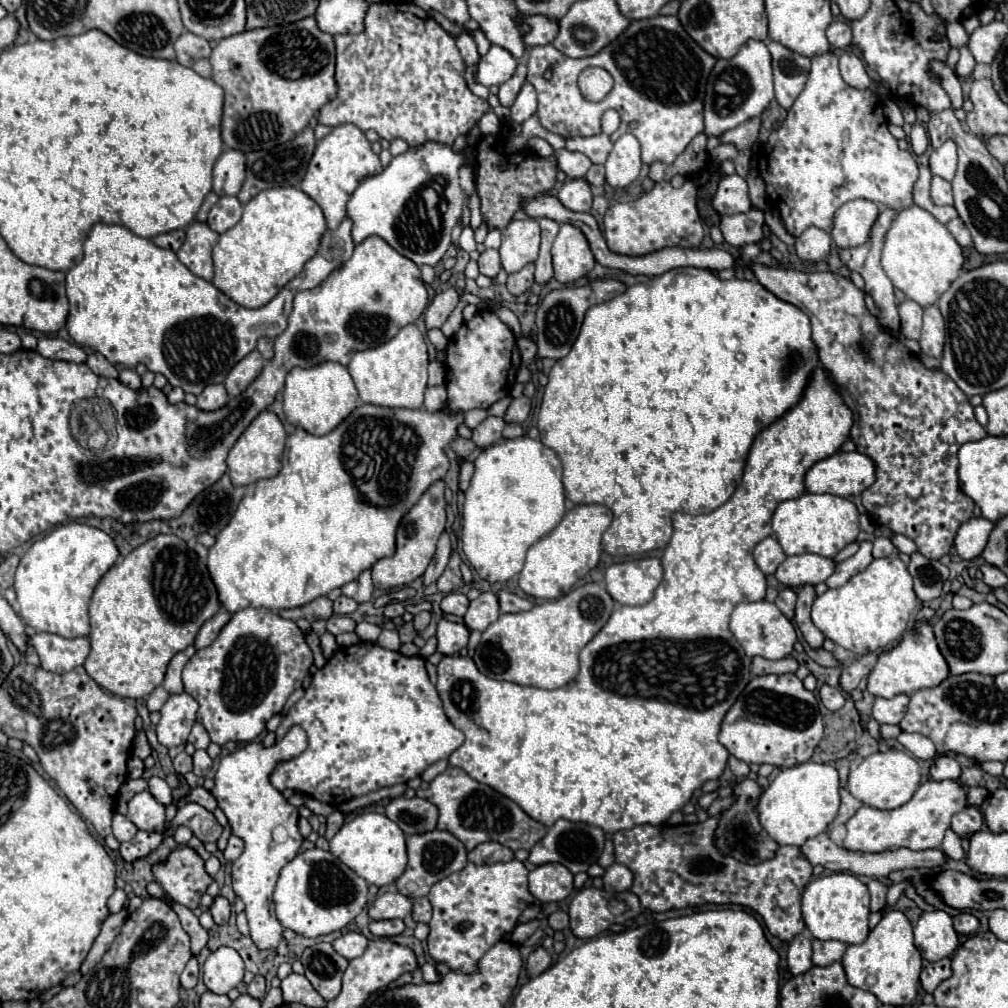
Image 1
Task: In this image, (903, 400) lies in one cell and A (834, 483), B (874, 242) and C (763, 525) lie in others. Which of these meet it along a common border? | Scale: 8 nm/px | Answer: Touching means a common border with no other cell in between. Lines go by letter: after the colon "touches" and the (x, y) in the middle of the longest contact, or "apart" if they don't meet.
A: touches (875, 470)
B: touches (882, 327)
C: touches (841, 397)

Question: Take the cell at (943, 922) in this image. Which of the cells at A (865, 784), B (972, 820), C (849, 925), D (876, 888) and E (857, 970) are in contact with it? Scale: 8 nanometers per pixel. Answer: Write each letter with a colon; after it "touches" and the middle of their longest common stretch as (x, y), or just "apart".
A: apart
B: apart
C: apart
D: apart
E: touches (915, 944)

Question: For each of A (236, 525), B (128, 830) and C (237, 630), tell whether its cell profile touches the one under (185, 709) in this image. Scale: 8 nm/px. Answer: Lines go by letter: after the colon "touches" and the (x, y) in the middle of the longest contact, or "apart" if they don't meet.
A: apart
B: apart
C: touches (196, 702)

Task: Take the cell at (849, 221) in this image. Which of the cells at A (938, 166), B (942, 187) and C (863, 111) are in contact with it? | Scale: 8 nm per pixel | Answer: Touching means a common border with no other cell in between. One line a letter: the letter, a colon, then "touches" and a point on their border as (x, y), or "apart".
A: apart
B: apart
C: touches (851, 200)

